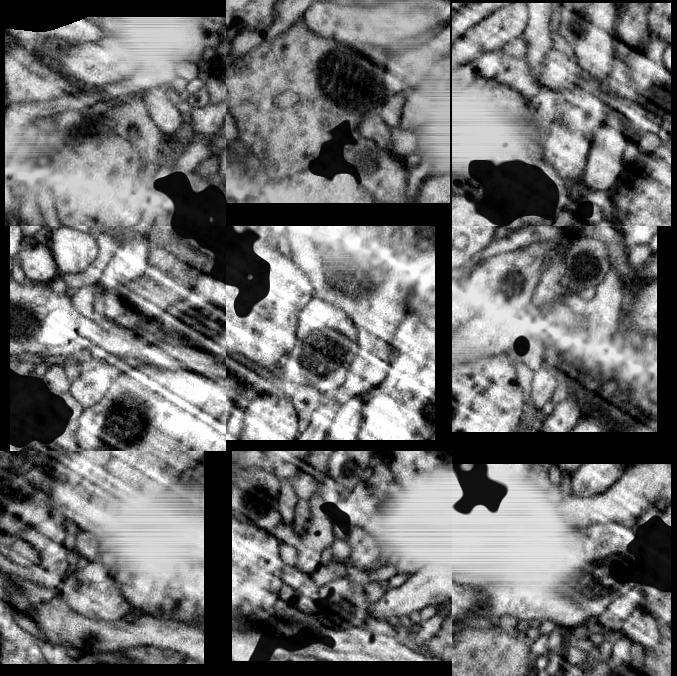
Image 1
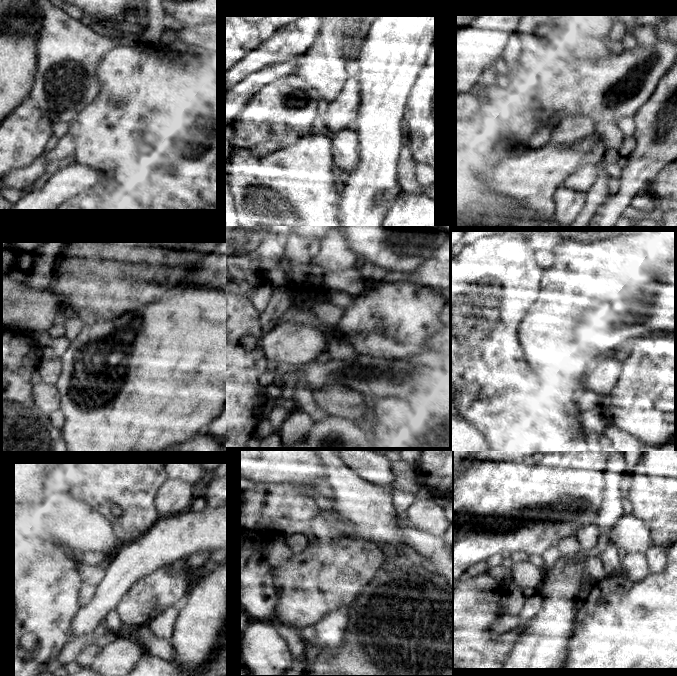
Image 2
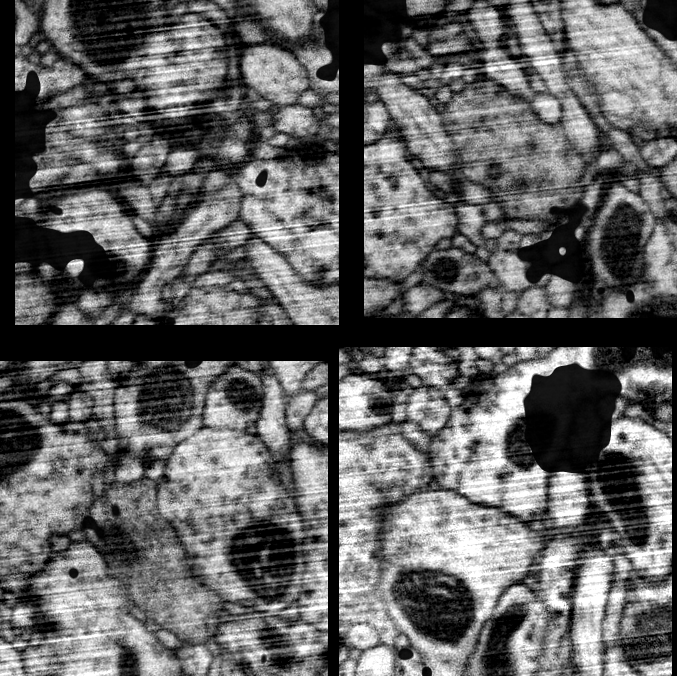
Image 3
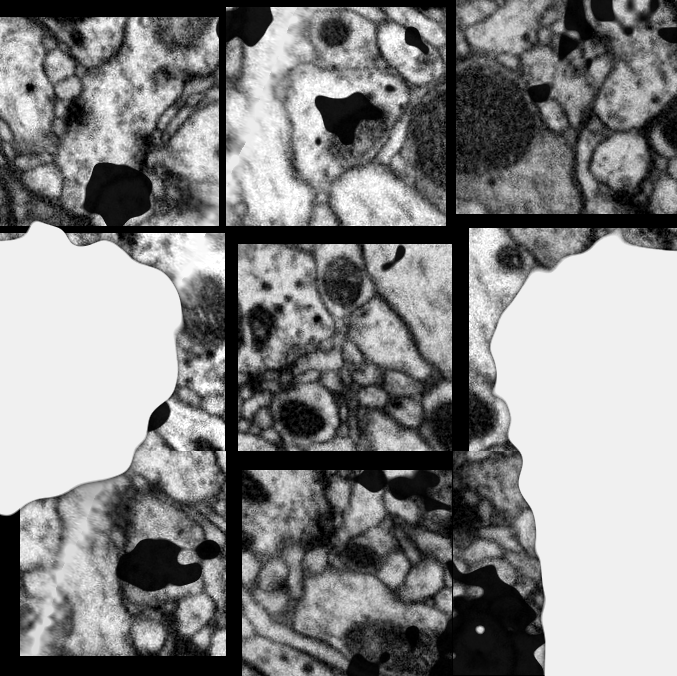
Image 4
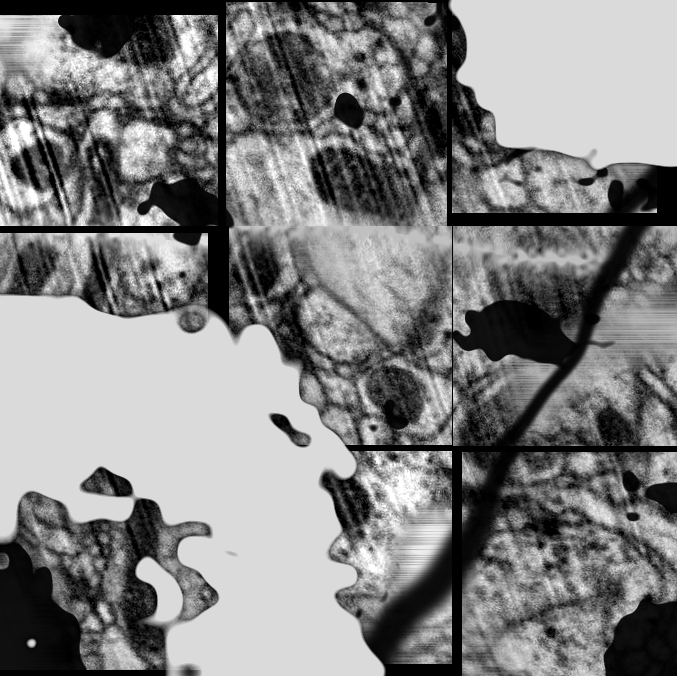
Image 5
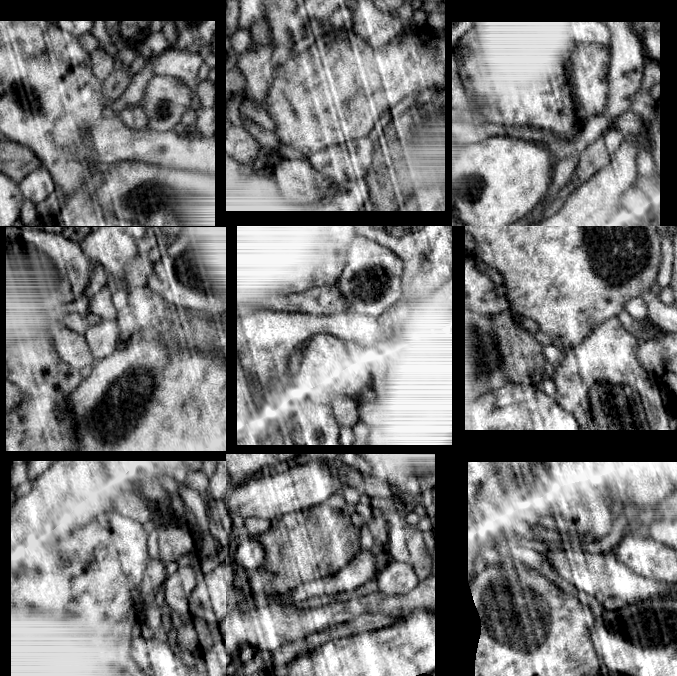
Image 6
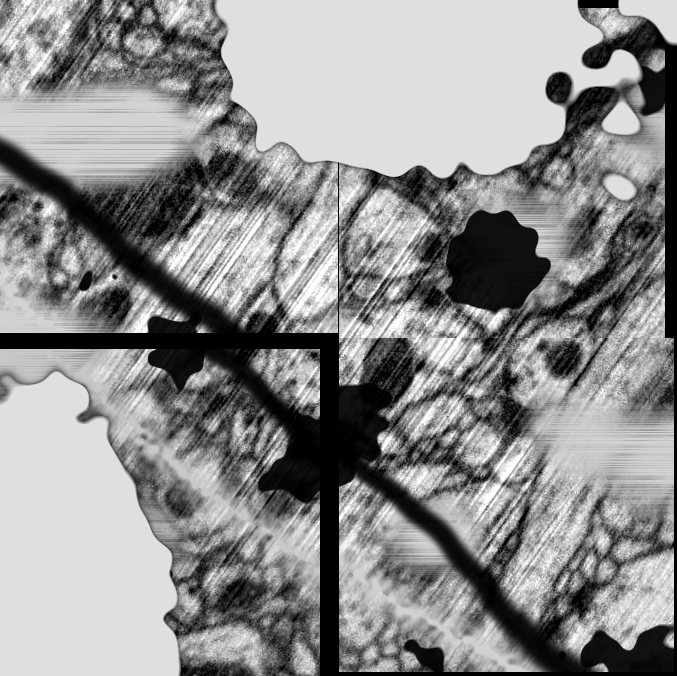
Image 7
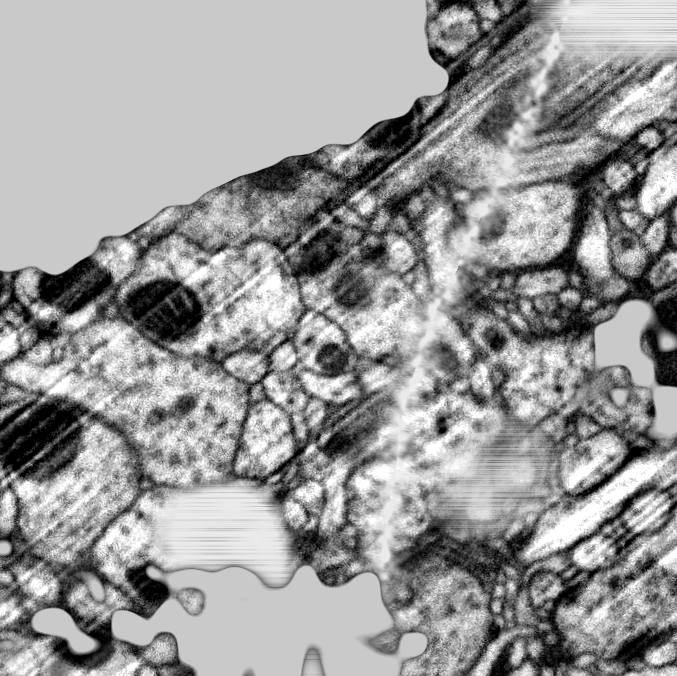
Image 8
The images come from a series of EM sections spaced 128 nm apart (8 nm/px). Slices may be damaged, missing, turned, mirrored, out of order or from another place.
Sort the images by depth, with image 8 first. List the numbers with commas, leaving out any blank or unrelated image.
8, 3, 6, 1, 5, 2, 4, 7

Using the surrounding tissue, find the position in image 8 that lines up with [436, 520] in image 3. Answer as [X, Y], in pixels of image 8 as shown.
[115, 470]

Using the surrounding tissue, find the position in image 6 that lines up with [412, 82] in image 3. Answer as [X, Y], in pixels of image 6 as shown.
[379, 474]

